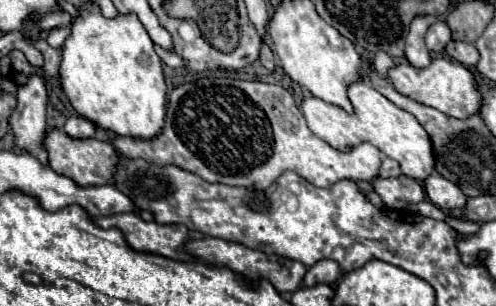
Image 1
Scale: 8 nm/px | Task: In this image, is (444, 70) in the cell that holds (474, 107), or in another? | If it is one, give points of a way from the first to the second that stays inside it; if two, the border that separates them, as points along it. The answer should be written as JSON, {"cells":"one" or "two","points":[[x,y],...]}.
{"cells":"one","points":[[474,104]]}

